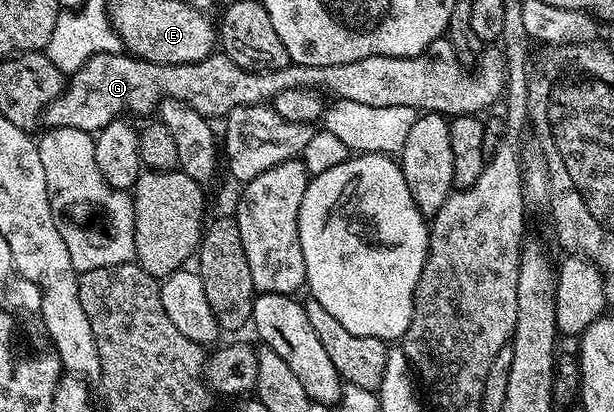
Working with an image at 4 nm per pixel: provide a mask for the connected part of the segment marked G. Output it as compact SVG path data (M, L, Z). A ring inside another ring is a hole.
M447 36L433 40L426 52L417 56L365 56L365 60L353 60L349 64L292 64L280 70L242 70L222 52L193 64L153 64L126 52L98 54L66 79L63 93L48 104L41 122L47 128L64 126L94 135L120 116L147 114L150 110L152 113L164 98L181 100L201 112L203 118L216 120L233 112L233 108L270 103L281 92L298 86L331 93L332 99L344 98L357 104L411 106L416 112L444 116L478 115L483 112L479 110L489 109L504 97L505 73L504 58L498 49L484 49L479 56L475 71L466 70L456 43Z

